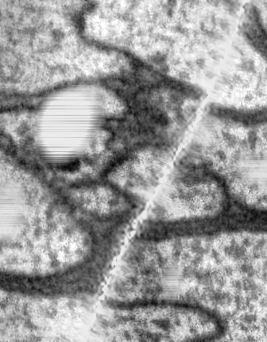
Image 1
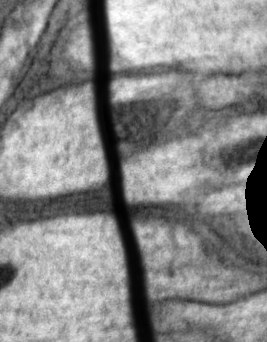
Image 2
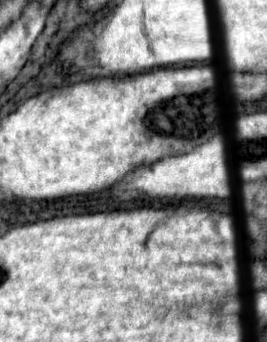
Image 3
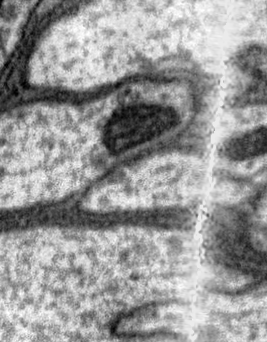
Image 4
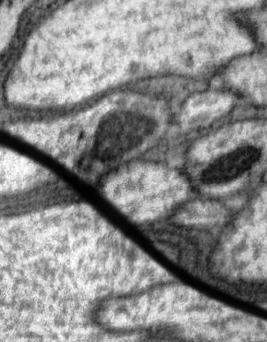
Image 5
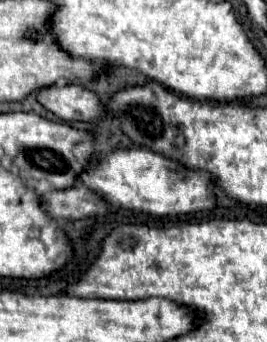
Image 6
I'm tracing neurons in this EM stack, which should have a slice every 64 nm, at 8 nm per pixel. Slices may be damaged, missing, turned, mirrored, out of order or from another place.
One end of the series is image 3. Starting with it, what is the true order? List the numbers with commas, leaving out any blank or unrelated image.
3, 2, 4, 5, 6, 1

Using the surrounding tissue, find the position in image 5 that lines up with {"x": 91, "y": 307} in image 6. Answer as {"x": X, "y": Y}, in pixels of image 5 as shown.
{"x": 182, "y": 293}

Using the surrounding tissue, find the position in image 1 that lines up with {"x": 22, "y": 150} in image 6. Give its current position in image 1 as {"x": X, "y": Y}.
{"x": 25, "y": 144}

